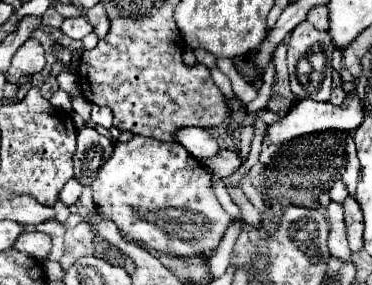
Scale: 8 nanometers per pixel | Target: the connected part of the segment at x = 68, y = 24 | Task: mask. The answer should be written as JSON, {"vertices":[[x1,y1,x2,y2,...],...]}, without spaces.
{"vertices":[[72,16,72,18,66,18,66,20,64,20,64,24,60,26,60,30,62,30,66,36,74,38,74,40,82,40,82,38,84,38,86,34,90,34,94,28,92,28,92,24,88,22,86,16]]}

